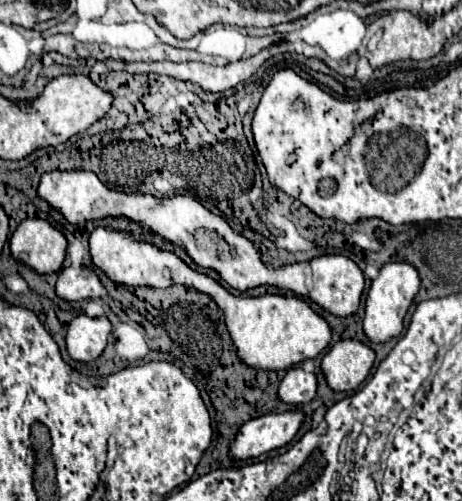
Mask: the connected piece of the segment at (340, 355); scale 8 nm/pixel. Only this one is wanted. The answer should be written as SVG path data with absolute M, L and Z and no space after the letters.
M339 340L325 354L321 368L335 392L355 390L369 376L375 362L375 350L361 340Z

